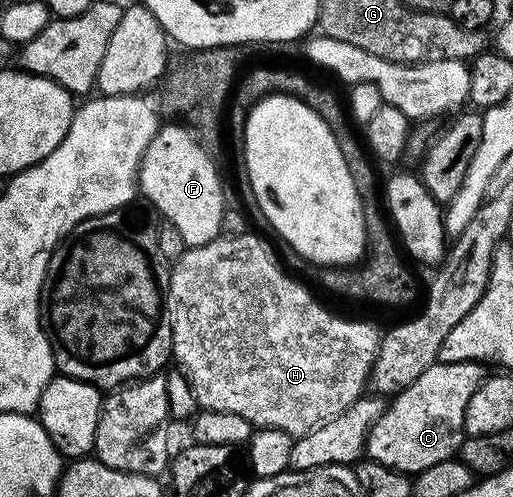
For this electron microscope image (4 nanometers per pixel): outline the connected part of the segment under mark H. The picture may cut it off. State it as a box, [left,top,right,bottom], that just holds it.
[167,232,381,436]

